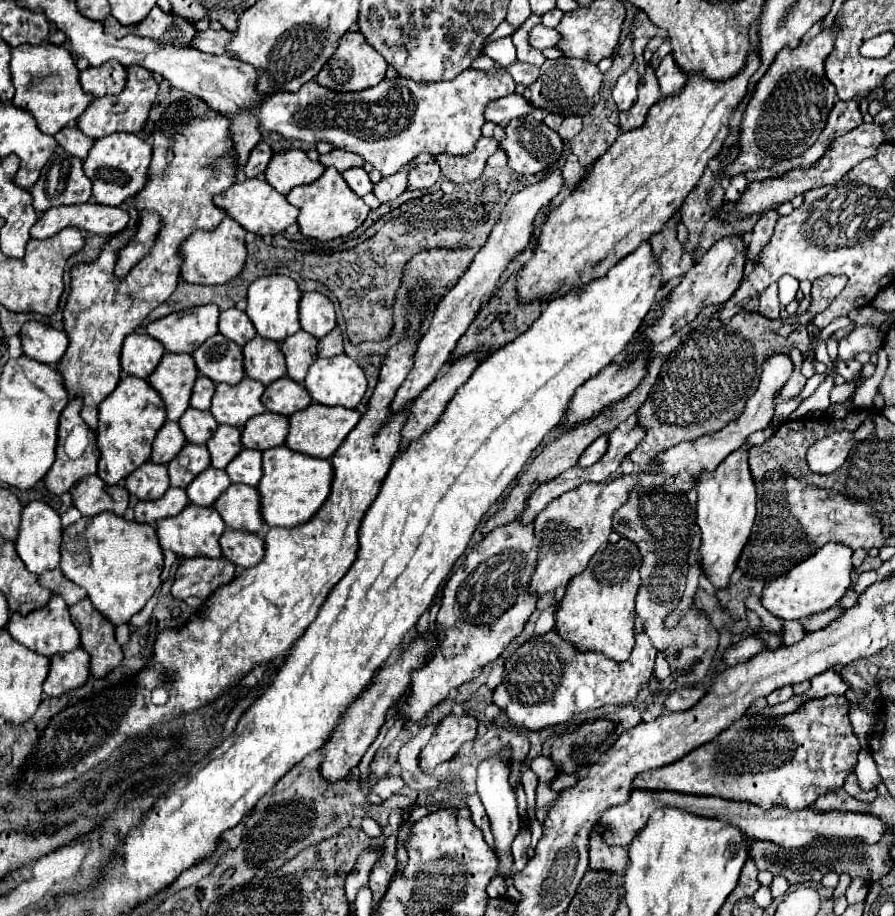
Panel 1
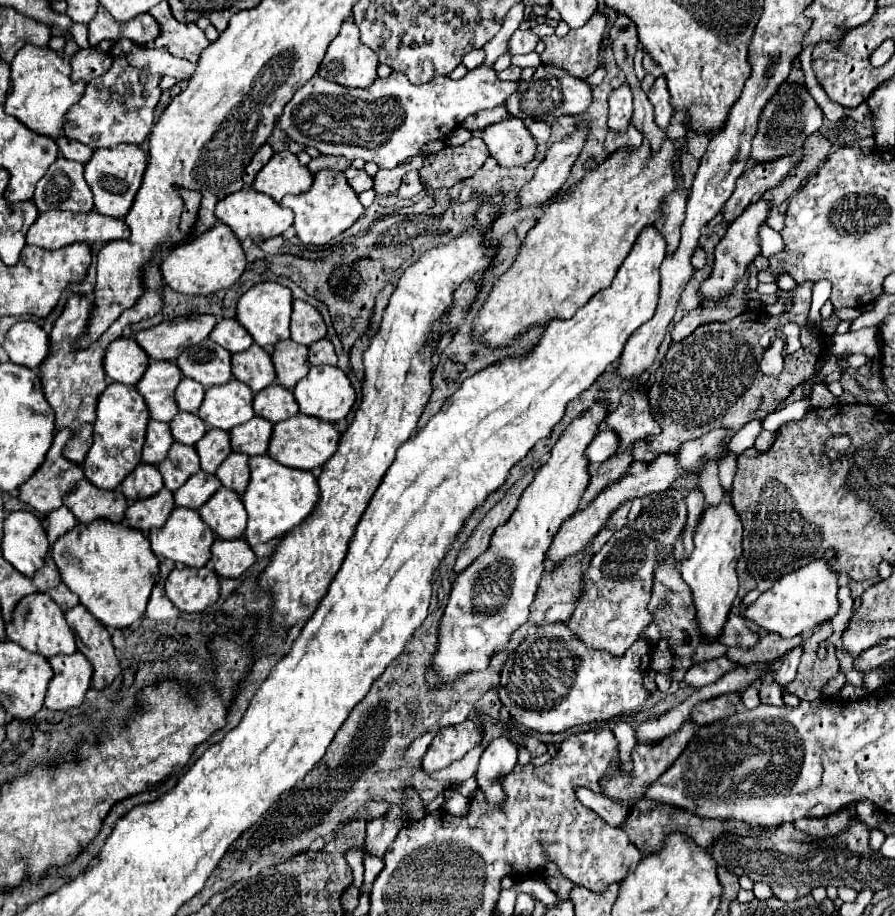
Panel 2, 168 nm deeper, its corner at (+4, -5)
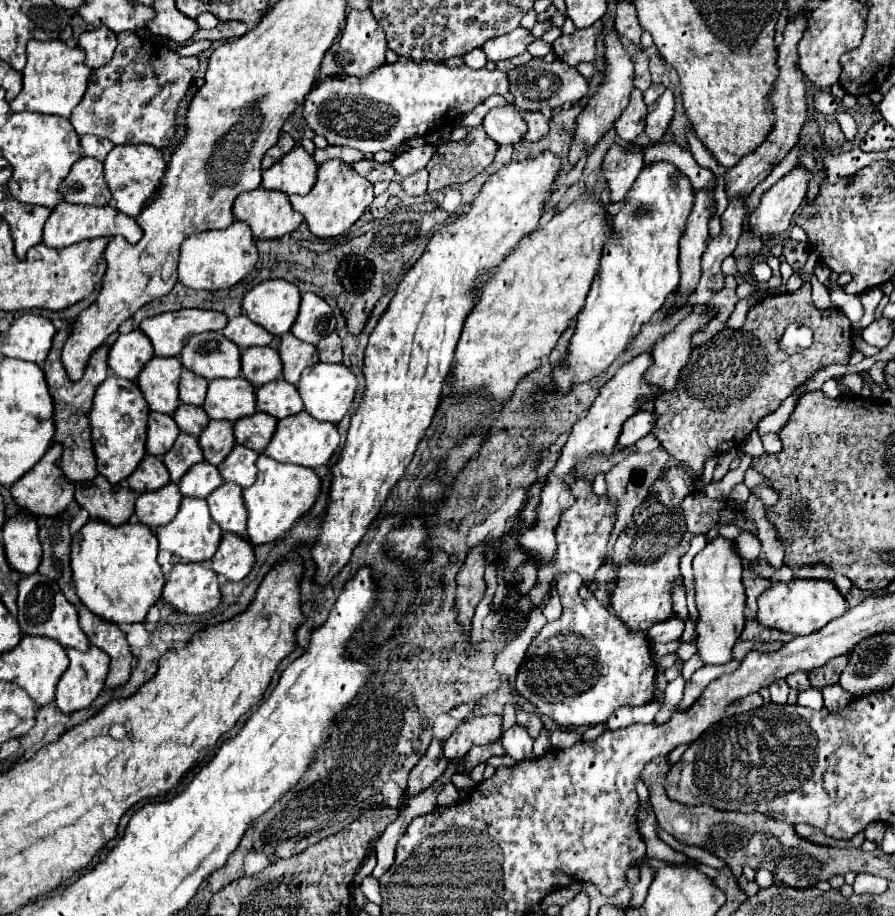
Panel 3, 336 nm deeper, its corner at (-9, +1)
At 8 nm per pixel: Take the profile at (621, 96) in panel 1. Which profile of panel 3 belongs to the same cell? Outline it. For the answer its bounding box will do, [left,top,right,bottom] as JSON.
[614,89,646,143]

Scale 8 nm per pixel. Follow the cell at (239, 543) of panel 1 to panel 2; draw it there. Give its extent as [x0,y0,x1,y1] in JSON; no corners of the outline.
[211,539,255,579]

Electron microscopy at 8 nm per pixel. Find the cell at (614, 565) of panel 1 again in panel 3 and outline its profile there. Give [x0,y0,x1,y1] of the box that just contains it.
[612,491,758,631]

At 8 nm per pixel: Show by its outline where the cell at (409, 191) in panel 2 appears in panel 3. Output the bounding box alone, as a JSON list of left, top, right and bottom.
[400,169,428,195]

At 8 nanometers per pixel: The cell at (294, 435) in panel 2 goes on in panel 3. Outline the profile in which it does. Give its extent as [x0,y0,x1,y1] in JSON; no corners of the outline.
[262,411,340,469]

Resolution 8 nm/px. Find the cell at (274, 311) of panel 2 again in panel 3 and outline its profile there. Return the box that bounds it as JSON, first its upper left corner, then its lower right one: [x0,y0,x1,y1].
[242,279,300,337]

